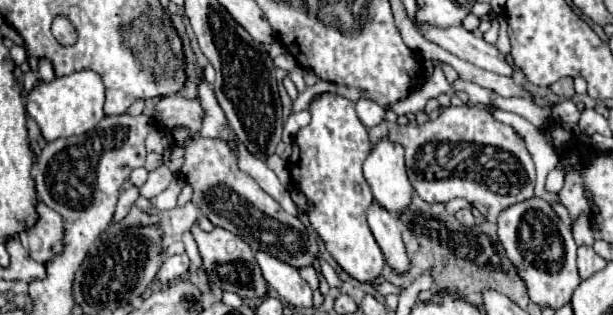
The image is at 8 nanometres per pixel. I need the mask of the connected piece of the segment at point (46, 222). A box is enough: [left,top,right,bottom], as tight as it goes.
[19,202,63,264]

